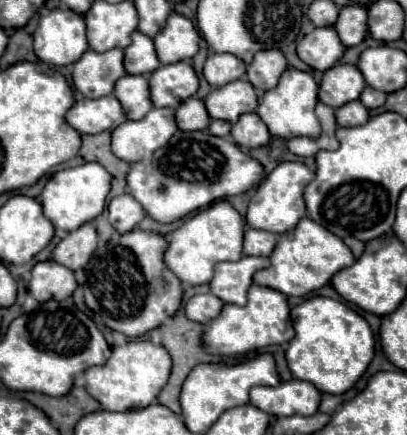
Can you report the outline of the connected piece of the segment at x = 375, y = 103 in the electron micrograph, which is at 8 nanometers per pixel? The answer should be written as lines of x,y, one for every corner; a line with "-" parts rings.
365,87
365,89
363,89
363,95
359,97
359,101
361,101
367,109
377,109
377,107
381,107
381,105
385,103
385,97
387,97
387,93
375,91
373,87

